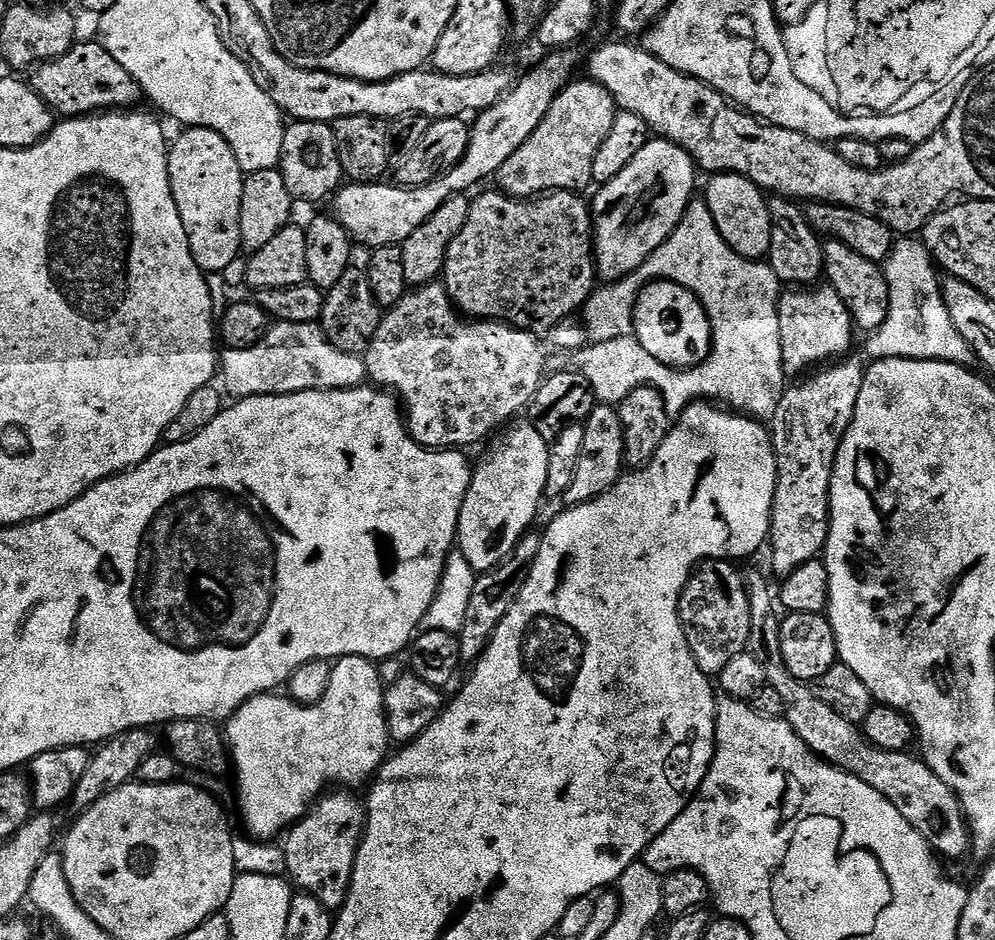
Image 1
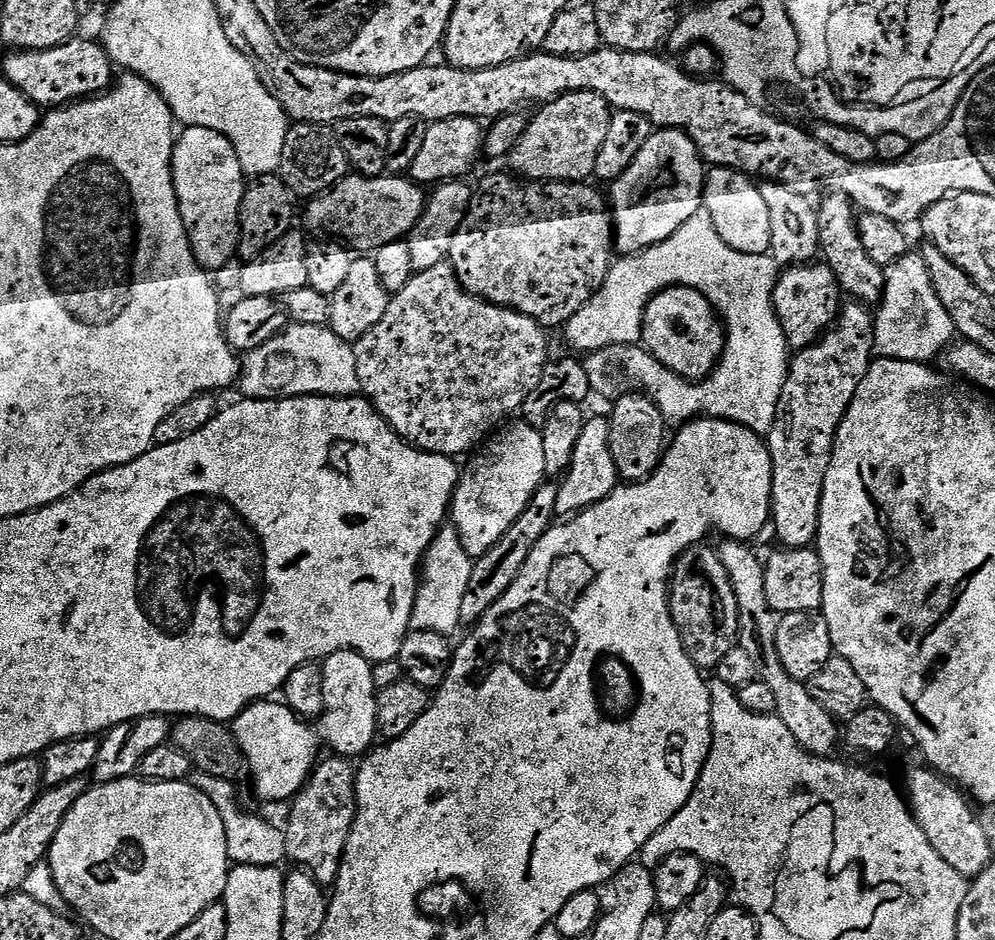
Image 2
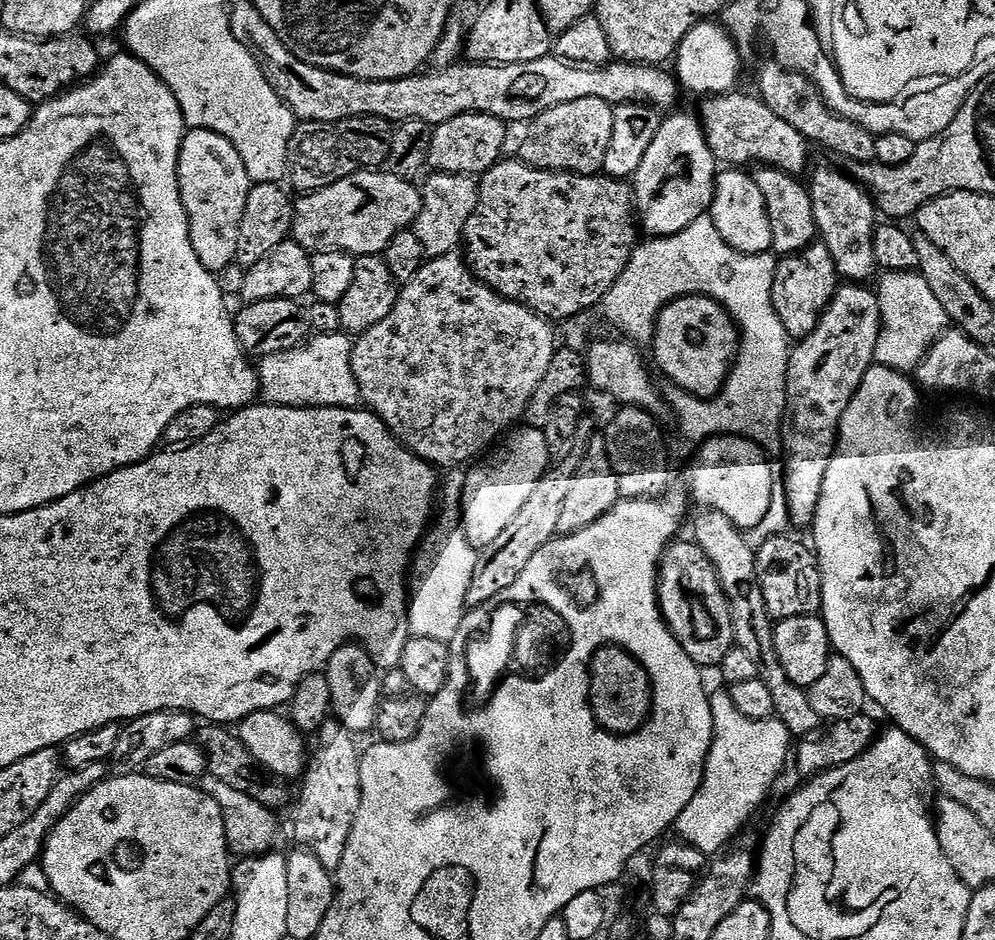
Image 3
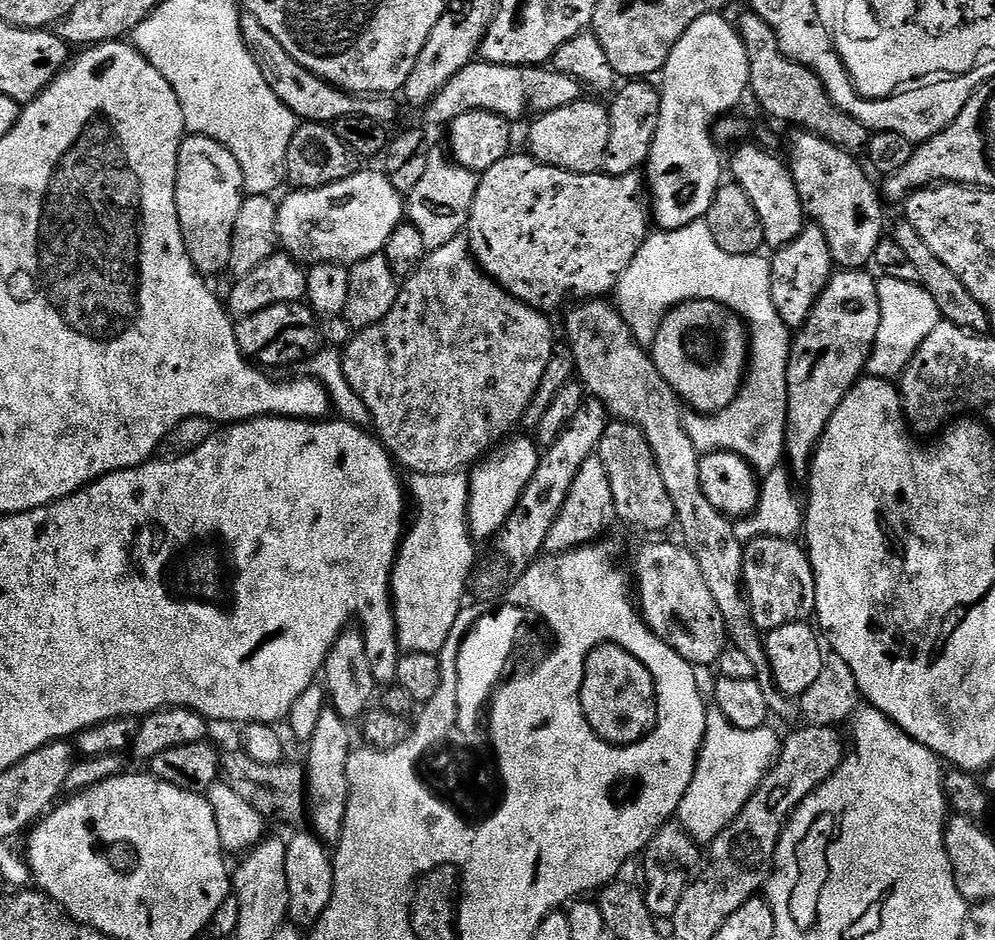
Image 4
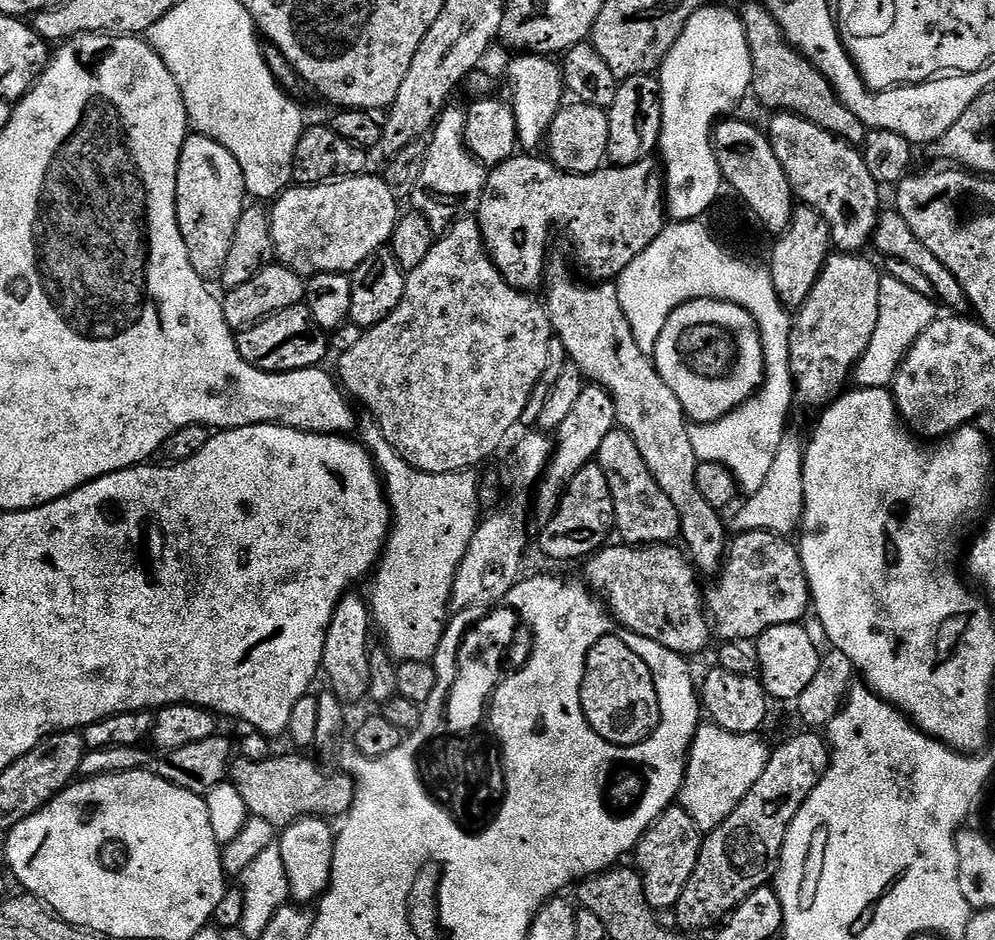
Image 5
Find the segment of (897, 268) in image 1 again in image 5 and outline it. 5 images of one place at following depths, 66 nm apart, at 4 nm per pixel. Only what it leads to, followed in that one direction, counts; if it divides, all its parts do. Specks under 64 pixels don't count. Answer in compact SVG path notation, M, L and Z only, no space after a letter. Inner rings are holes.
M887 274L880 278L880 313L878 326L874 330L874 338L866 350L866 354L856 365L854 380L861 388L888 388L896 372L900 369L904 356L914 346L914 342L937 319L937 305L918 290L910 290L910 286L902 286L898 278Z

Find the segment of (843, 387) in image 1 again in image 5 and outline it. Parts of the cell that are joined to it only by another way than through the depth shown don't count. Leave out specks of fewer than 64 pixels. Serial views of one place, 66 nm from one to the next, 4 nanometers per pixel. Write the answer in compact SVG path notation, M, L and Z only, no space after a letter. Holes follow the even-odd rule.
M841 251L829 255L826 266L818 278L818 282L814 284L814 290L810 292L810 298L798 309L794 316L792 337L790 338L790 370L792 371L794 388L798 393L799 399L801 396L806 403L813 404L813 406L816 407L816 410L823 409L825 406L831 404L837 396L845 391L846 385L844 385L844 383L846 383L847 380L851 381L853 379L856 365L860 363L860 360L866 354L866 350L874 338L874 330L878 326L878 314L880 313L880 278L882 272L881 269L876 269L866 257L867 255L864 254L853 254Z

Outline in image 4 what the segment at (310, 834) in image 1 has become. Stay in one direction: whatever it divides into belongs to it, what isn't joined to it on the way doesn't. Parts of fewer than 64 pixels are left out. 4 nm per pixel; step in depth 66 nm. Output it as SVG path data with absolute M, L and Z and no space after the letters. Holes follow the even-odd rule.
M329 706L324 709L322 719L318 722L318 727L314 730L314 738L306 741L308 748L308 764L306 763L306 800L310 805L310 816L312 812L311 831L329 846L339 844L342 838L342 830L346 822L346 812L349 800L349 781L348 781L348 756L354 751L352 744L352 732L349 721L343 716L338 715L336 709Z

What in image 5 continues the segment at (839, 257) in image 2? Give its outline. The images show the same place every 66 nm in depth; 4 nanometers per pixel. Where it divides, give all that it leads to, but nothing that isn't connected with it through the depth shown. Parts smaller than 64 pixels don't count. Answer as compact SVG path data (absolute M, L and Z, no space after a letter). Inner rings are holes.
M777 112L771 118L766 135L774 154L778 154L778 162L782 162L782 170L786 170L793 196L826 218L833 245L839 251L863 253L864 247L873 243L876 223L882 215L882 188L870 178L863 151L793 112Z

